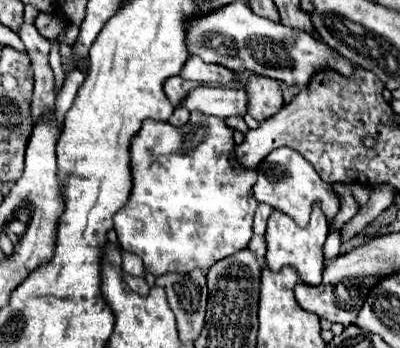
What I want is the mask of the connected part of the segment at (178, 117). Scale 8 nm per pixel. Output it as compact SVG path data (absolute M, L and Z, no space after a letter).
M178 107L178 109L174 109L174 113L170 115L168 123L174 125L174 127L182 127L182 125L188 121L188 117L190 117L190 111L184 109L184 107Z

